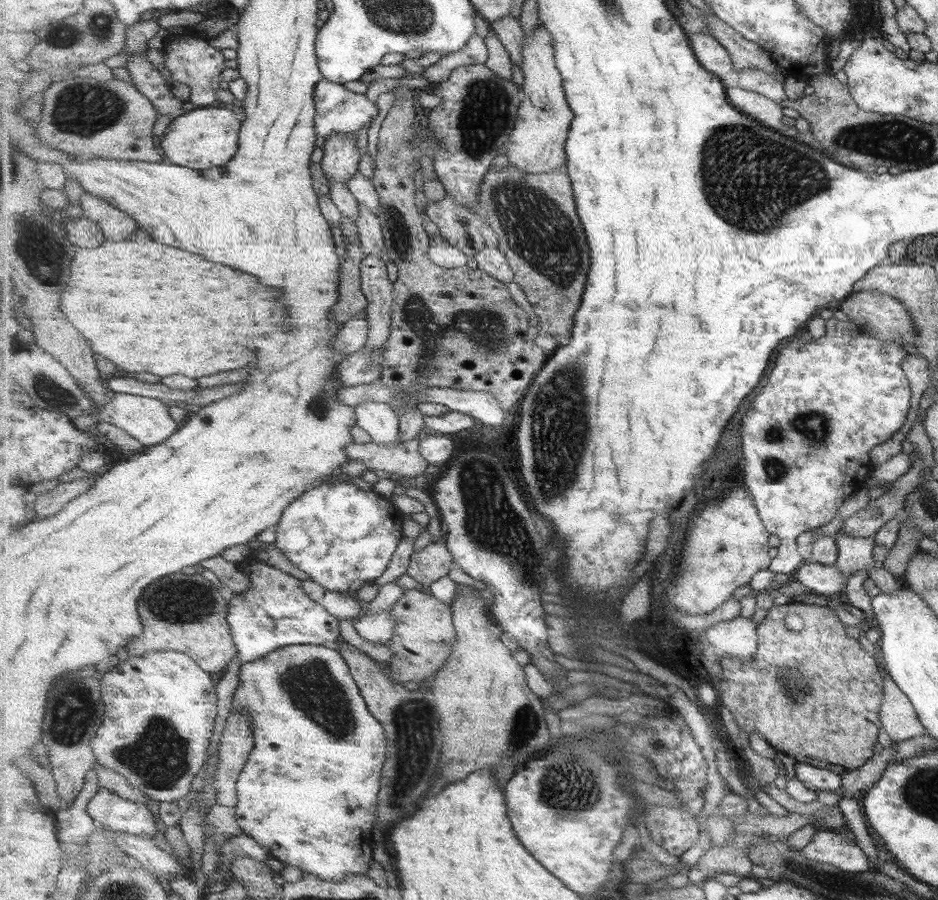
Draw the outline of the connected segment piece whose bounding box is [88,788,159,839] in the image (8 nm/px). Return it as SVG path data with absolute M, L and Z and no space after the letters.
M101 788L93 797L88 811L97 824L112 830L120 830L145 839L154 838L159 832L153 812L144 803L123 799L107 788Z

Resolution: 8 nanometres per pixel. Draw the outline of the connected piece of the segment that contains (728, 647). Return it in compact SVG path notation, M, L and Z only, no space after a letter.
M735 617L705 630L707 640L720 656L740 658L750 663L758 649L759 624L753 618Z

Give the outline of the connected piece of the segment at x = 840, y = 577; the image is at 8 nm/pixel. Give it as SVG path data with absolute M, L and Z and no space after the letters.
M809 561L801 565L793 578L806 586L808 592L821 594L830 600L834 599L848 582L848 577L837 567Z

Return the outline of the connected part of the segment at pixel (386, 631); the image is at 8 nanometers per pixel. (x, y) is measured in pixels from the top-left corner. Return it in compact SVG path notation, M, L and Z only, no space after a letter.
M392 609L377 614L364 614L355 620L355 626L362 637L375 646L388 646L395 636L395 621Z

